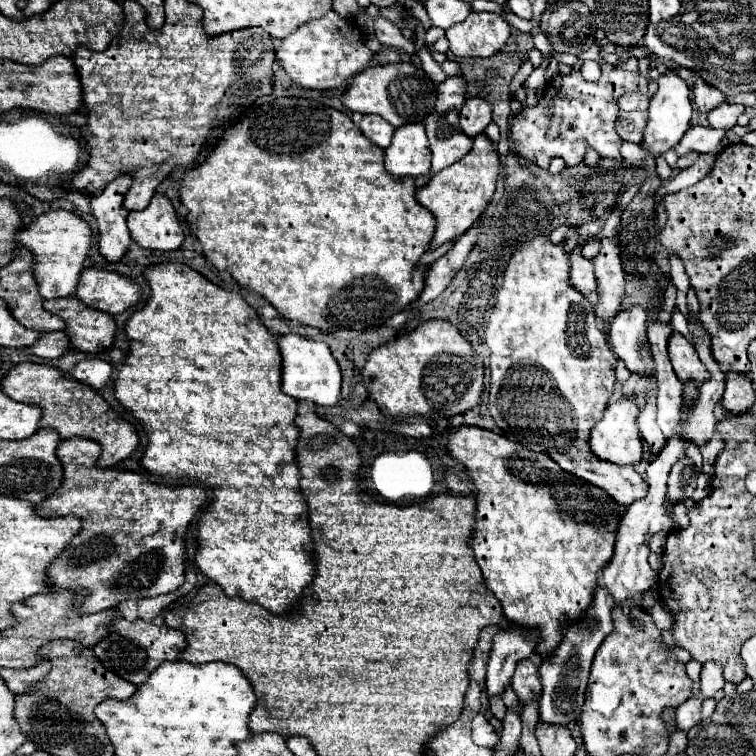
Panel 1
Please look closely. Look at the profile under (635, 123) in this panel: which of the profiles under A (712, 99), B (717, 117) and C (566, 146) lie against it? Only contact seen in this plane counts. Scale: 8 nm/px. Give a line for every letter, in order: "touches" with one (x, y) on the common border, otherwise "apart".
A: apart
B: apart
C: touches (615, 128)

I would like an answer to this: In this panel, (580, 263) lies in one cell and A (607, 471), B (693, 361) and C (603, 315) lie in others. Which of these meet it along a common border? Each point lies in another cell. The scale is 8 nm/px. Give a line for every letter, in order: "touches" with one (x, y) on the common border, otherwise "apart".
A: touches (574, 287)
B: apart
C: touches (596, 283)

